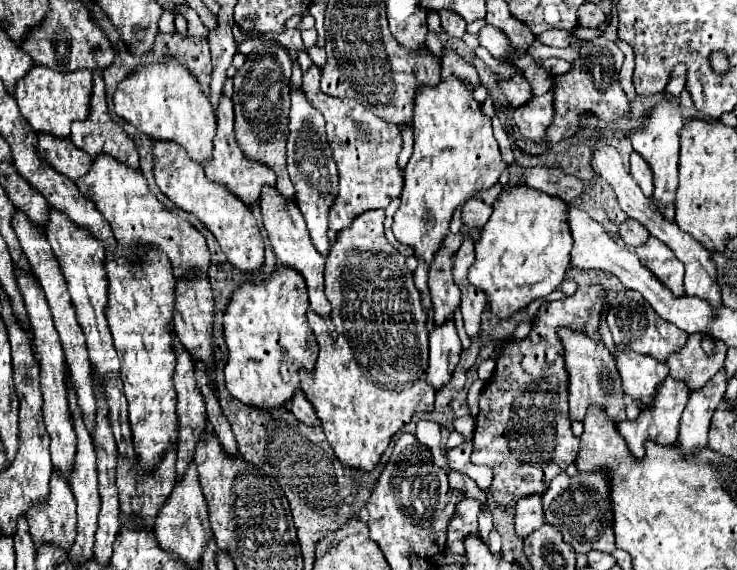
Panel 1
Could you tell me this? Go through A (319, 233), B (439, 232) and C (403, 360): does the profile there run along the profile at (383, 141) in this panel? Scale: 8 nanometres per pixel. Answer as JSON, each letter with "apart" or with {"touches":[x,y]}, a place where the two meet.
{"A":{"touches":[331,150]},"B":{"touches":[403,182]},"C":{"touches":[358,215]}}

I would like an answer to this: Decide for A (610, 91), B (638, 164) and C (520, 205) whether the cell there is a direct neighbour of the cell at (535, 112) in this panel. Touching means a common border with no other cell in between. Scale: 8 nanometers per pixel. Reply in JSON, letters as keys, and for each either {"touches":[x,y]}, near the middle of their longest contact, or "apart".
{"A":{"touches":[550,117]},"B":"apart","C":"apart"}

